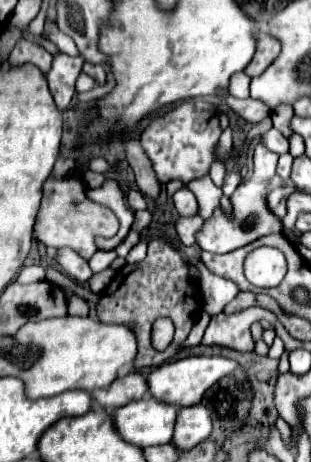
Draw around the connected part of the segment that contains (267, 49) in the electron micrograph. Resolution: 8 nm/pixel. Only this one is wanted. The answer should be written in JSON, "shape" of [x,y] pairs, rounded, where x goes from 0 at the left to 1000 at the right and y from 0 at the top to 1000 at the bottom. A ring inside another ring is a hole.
{"shape":[[[836,67],[830,71],[830,106],[817,128],[804,132],[804,141],[785,149],[804,167],[823,167],[836,158],[849,158],[849,149],[875,136],[875,128],[887,128],[900,119],[900,89],[875,84],[875,76]]]}

